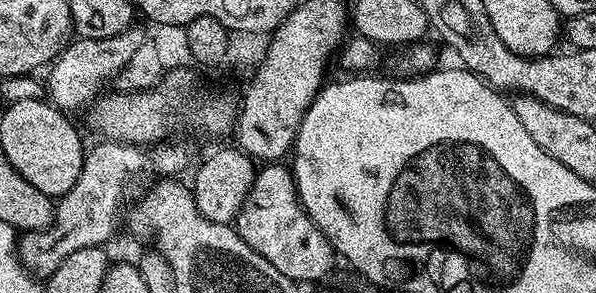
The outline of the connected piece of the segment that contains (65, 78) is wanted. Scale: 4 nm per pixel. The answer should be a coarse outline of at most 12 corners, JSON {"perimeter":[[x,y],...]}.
{"perimeter":[[133,25],[114,37],[73,38],[47,72],[65,113],[91,108],[138,53]]}

